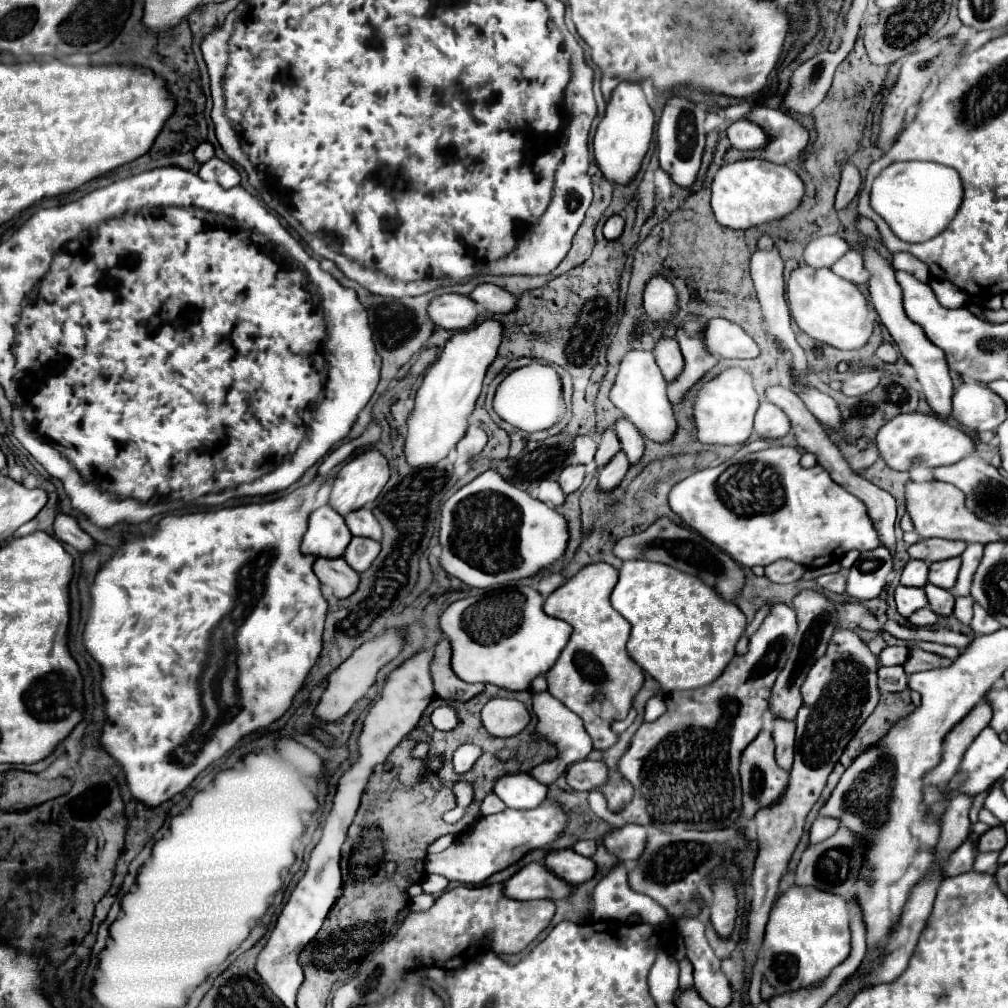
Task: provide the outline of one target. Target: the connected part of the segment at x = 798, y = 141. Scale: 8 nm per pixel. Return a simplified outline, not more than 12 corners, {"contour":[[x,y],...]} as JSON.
{"contour":[[759,106],[747,114],[769,136],[765,152],[729,150],[729,162],[799,156],[809,130],[781,110]]}

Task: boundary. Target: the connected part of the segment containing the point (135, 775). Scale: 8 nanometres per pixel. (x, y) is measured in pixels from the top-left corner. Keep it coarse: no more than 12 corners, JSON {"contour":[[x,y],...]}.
{"contour":[[325,480],[91,584],[101,744],[157,806],[291,706]]}

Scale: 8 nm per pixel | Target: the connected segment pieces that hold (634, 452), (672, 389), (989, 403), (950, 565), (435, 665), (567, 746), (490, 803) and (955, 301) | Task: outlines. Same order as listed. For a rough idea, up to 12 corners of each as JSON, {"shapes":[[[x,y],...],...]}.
{"shapes":[[[629,420],[615,424],[617,438],[629,464],[637,464],[645,440]],[[683,330],[675,336],[685,368],[667,386],[671,404],[687,392],[717,364],[703,346]],[[987,384],[953,394],[953,418],[973,432],[995,430],[1007,406]],[[959,558],[929,564],[929,584],[951,590]],[[447,640],[435,646],[431,674],[435,694],[451,702],[467,702],[485,686],[467,684],[451,670]],[[549,692],[532,693],[536,735],[559,756],[531,774],[557,780],[591,752],[583,722]],[[495,793],[487,795],[481,806],[481,817],[496,814],[506,806]],[[931,282],[945,308],[963,306],[965,292],[949,282]]]}

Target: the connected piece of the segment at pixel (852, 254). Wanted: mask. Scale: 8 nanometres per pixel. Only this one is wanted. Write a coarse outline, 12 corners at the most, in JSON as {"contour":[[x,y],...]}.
{"contour":[[849,250],[831,270],[853,284],[871,278],[861,252]]}

